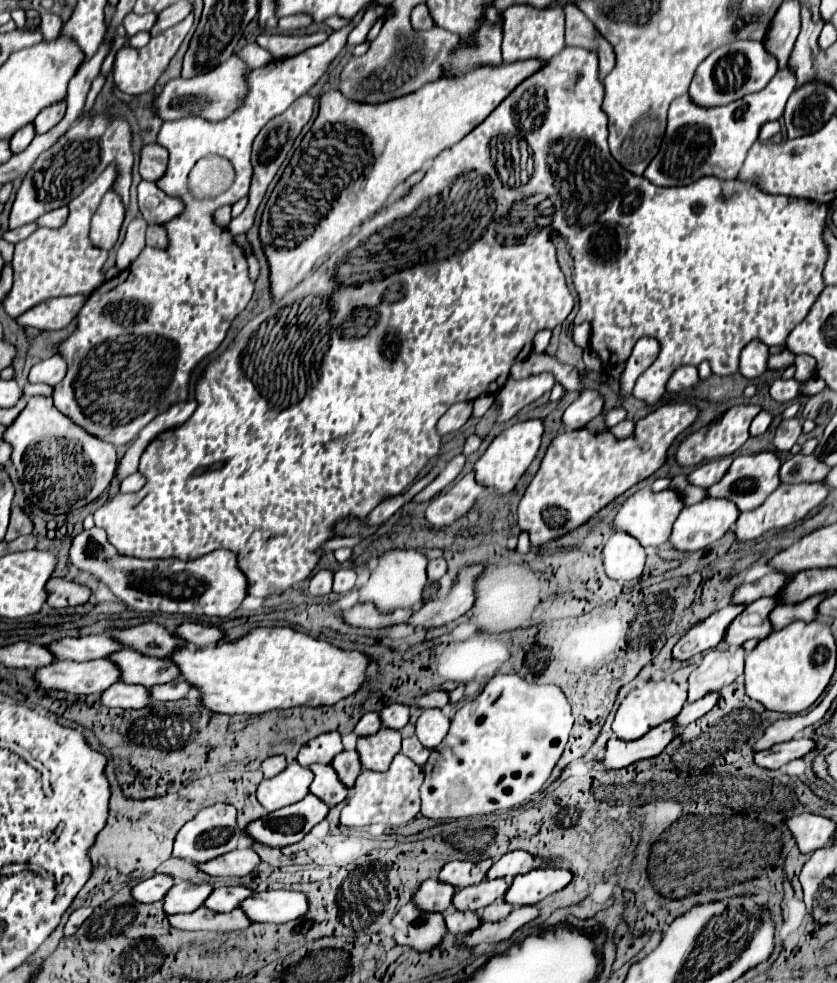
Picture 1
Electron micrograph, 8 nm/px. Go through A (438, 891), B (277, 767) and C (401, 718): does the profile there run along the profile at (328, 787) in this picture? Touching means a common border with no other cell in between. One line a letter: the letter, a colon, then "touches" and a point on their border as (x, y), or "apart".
A: apart
B: apart
C: apart

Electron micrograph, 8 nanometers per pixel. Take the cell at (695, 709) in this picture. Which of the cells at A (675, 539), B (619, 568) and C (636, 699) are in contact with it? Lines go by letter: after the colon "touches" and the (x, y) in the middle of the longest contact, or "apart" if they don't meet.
A: apart
B: apart
C: touches (680, 710)

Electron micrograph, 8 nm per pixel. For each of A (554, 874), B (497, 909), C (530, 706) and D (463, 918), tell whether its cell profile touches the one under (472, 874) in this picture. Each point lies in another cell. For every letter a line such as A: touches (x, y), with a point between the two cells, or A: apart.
A: apart
B: apart
C: apart
D: apart

